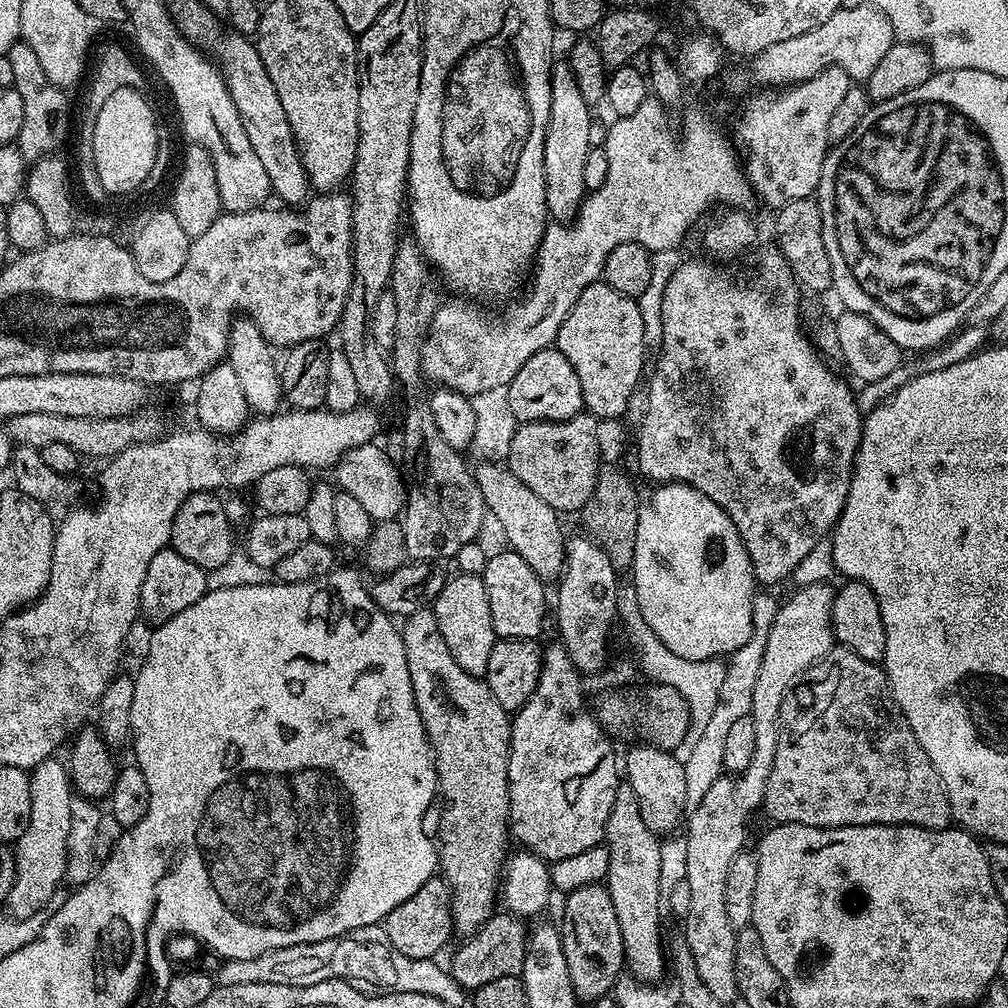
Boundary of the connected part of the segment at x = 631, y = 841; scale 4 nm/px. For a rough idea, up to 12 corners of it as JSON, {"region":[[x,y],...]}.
{"region":[[616,785],[606,887],[627,971],[664,976],[662,840]]}

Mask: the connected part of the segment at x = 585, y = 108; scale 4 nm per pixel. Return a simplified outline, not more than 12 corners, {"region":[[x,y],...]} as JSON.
{"region":[[553,67],[544,139],[546,206],[570,222],[594,146],[590,105]]}

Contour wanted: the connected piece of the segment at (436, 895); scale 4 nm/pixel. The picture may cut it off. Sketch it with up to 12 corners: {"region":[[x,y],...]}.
{"region":[[443,875],[422,882],[382,922],[393,952],[431,960],[454,936]]}

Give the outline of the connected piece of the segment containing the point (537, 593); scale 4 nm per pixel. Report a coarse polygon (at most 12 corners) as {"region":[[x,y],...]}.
{"region":[[493,551],[482,573],[497,637],[544,628],[544,588],[518,553]]}

